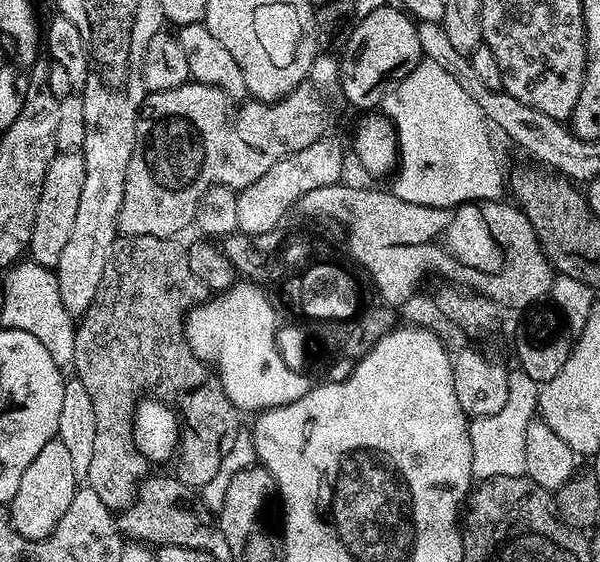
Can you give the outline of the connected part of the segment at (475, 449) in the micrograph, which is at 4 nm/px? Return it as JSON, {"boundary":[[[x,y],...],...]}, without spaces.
{"boundary":[[[510,371],[507,378],[507,402],[496,414],[475,416],[469,420],[471,470],[478,481],[504,476],[523,476],[527,466],[527,426],[538,415],[539,385],[526,372]]]}

